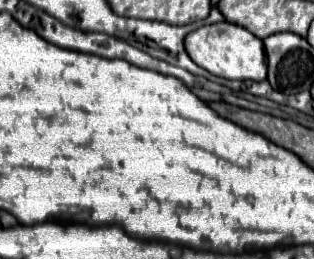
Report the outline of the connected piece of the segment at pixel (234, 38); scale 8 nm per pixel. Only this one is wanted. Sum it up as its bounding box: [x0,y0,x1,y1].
[184,22,268,80]

